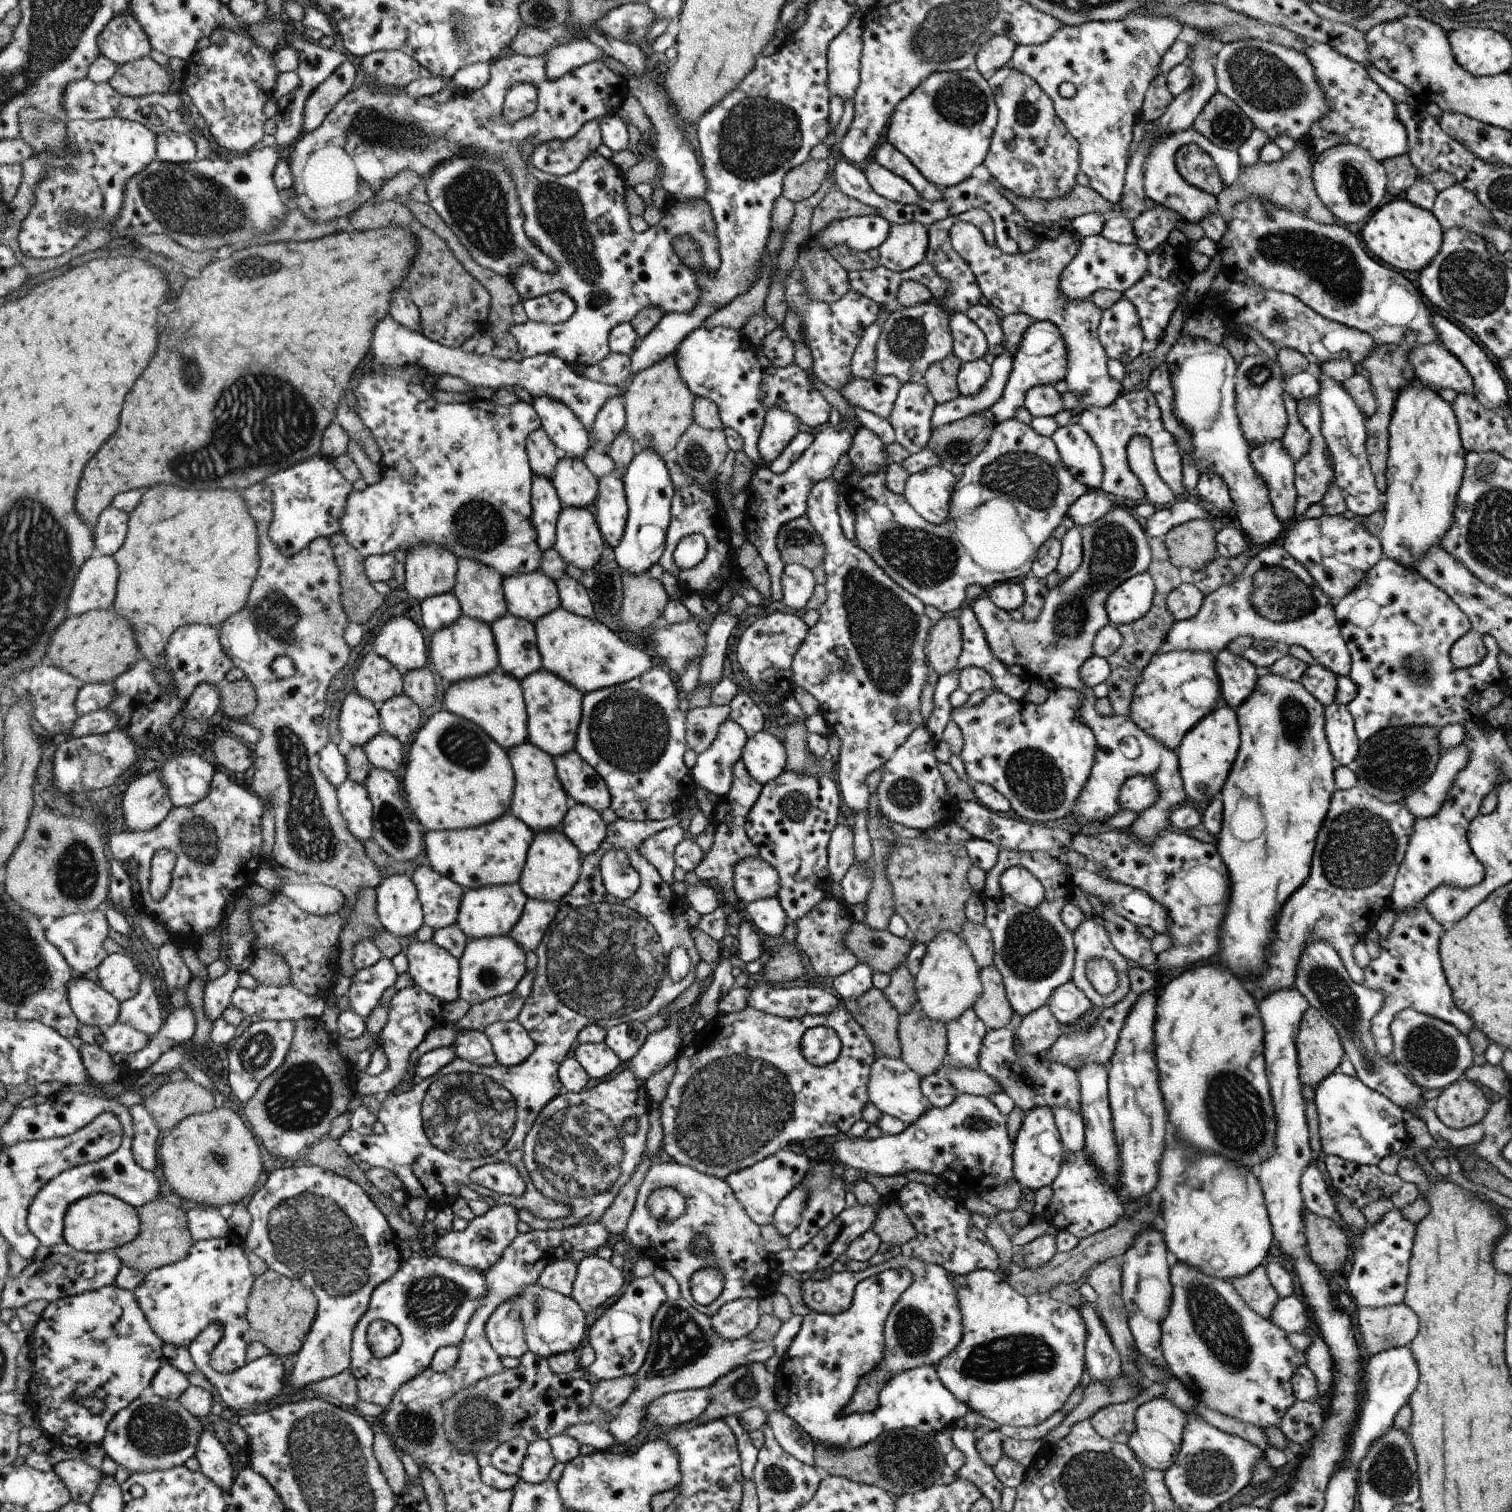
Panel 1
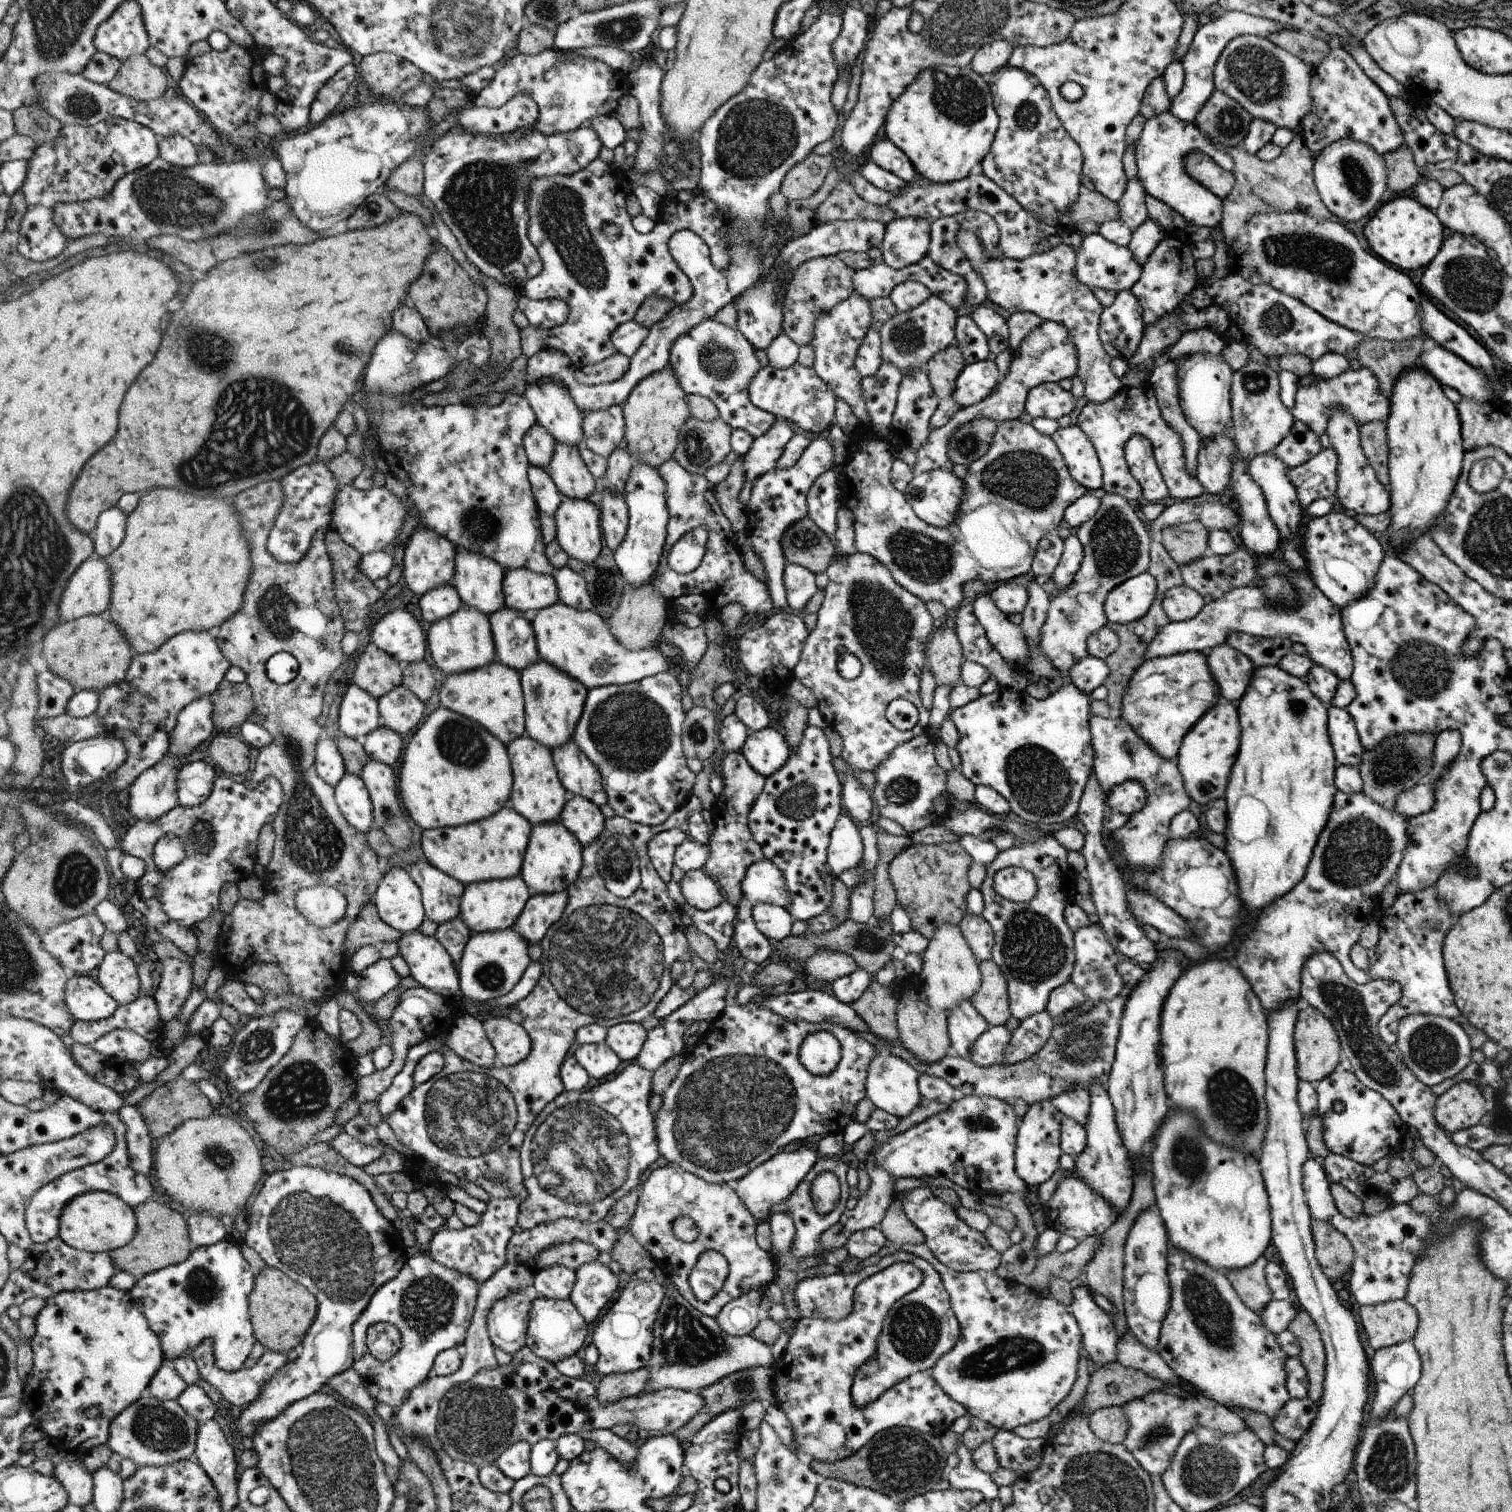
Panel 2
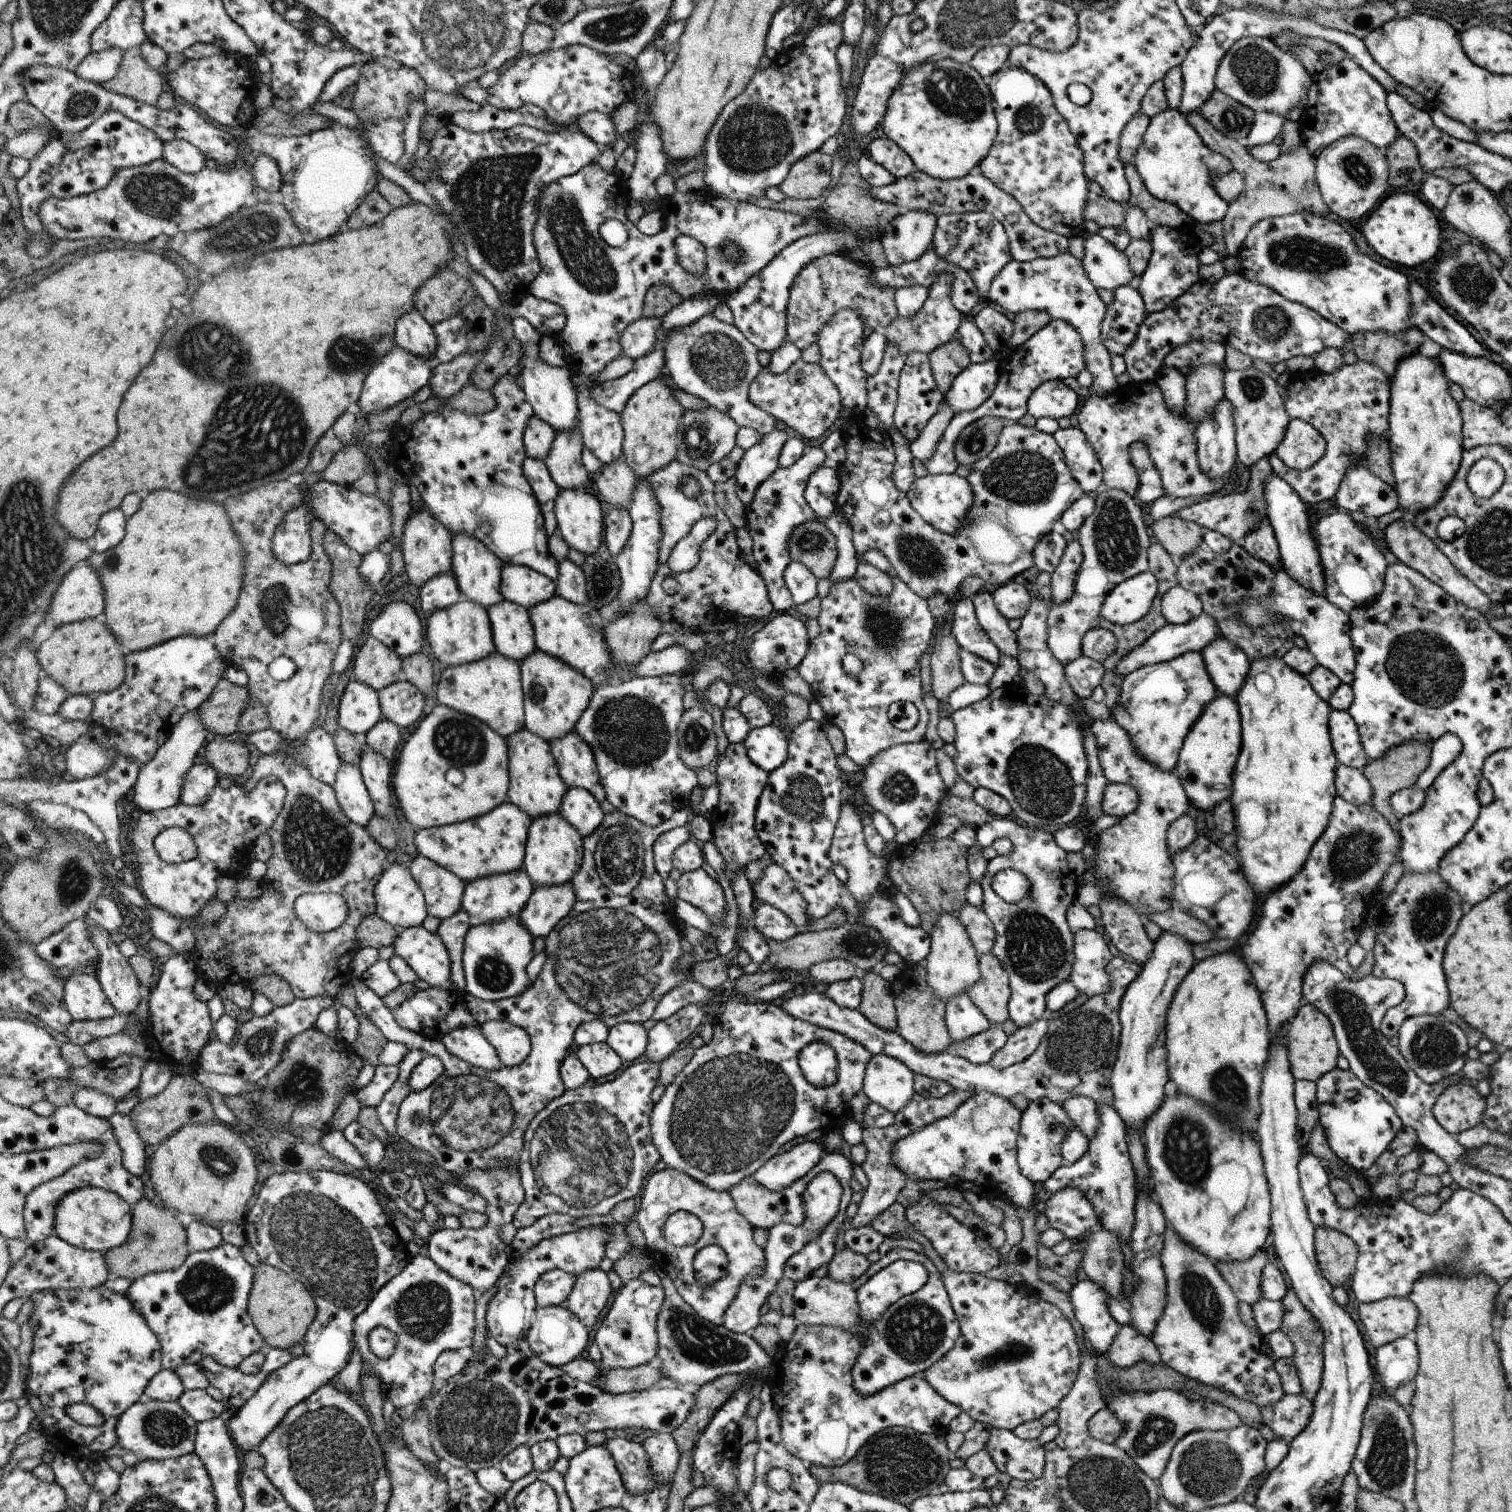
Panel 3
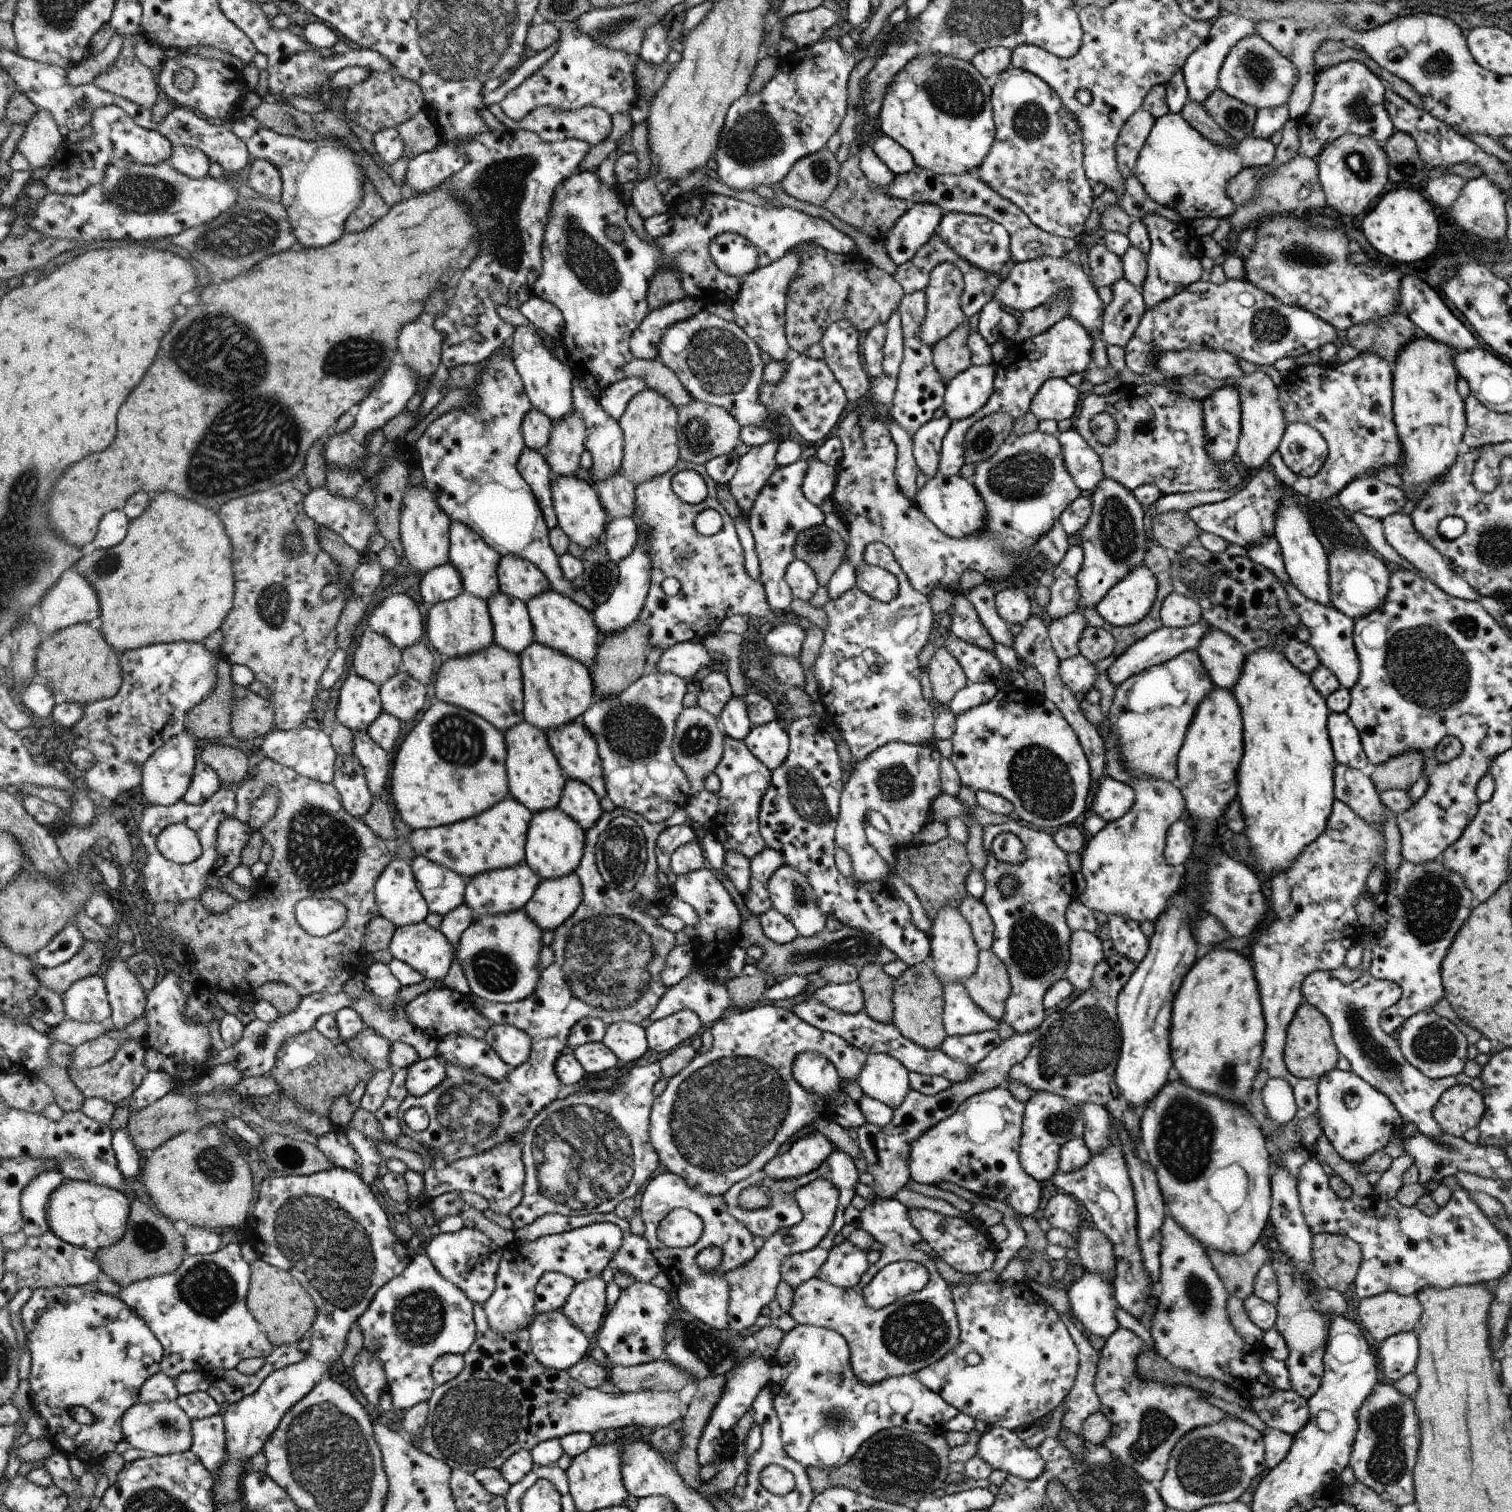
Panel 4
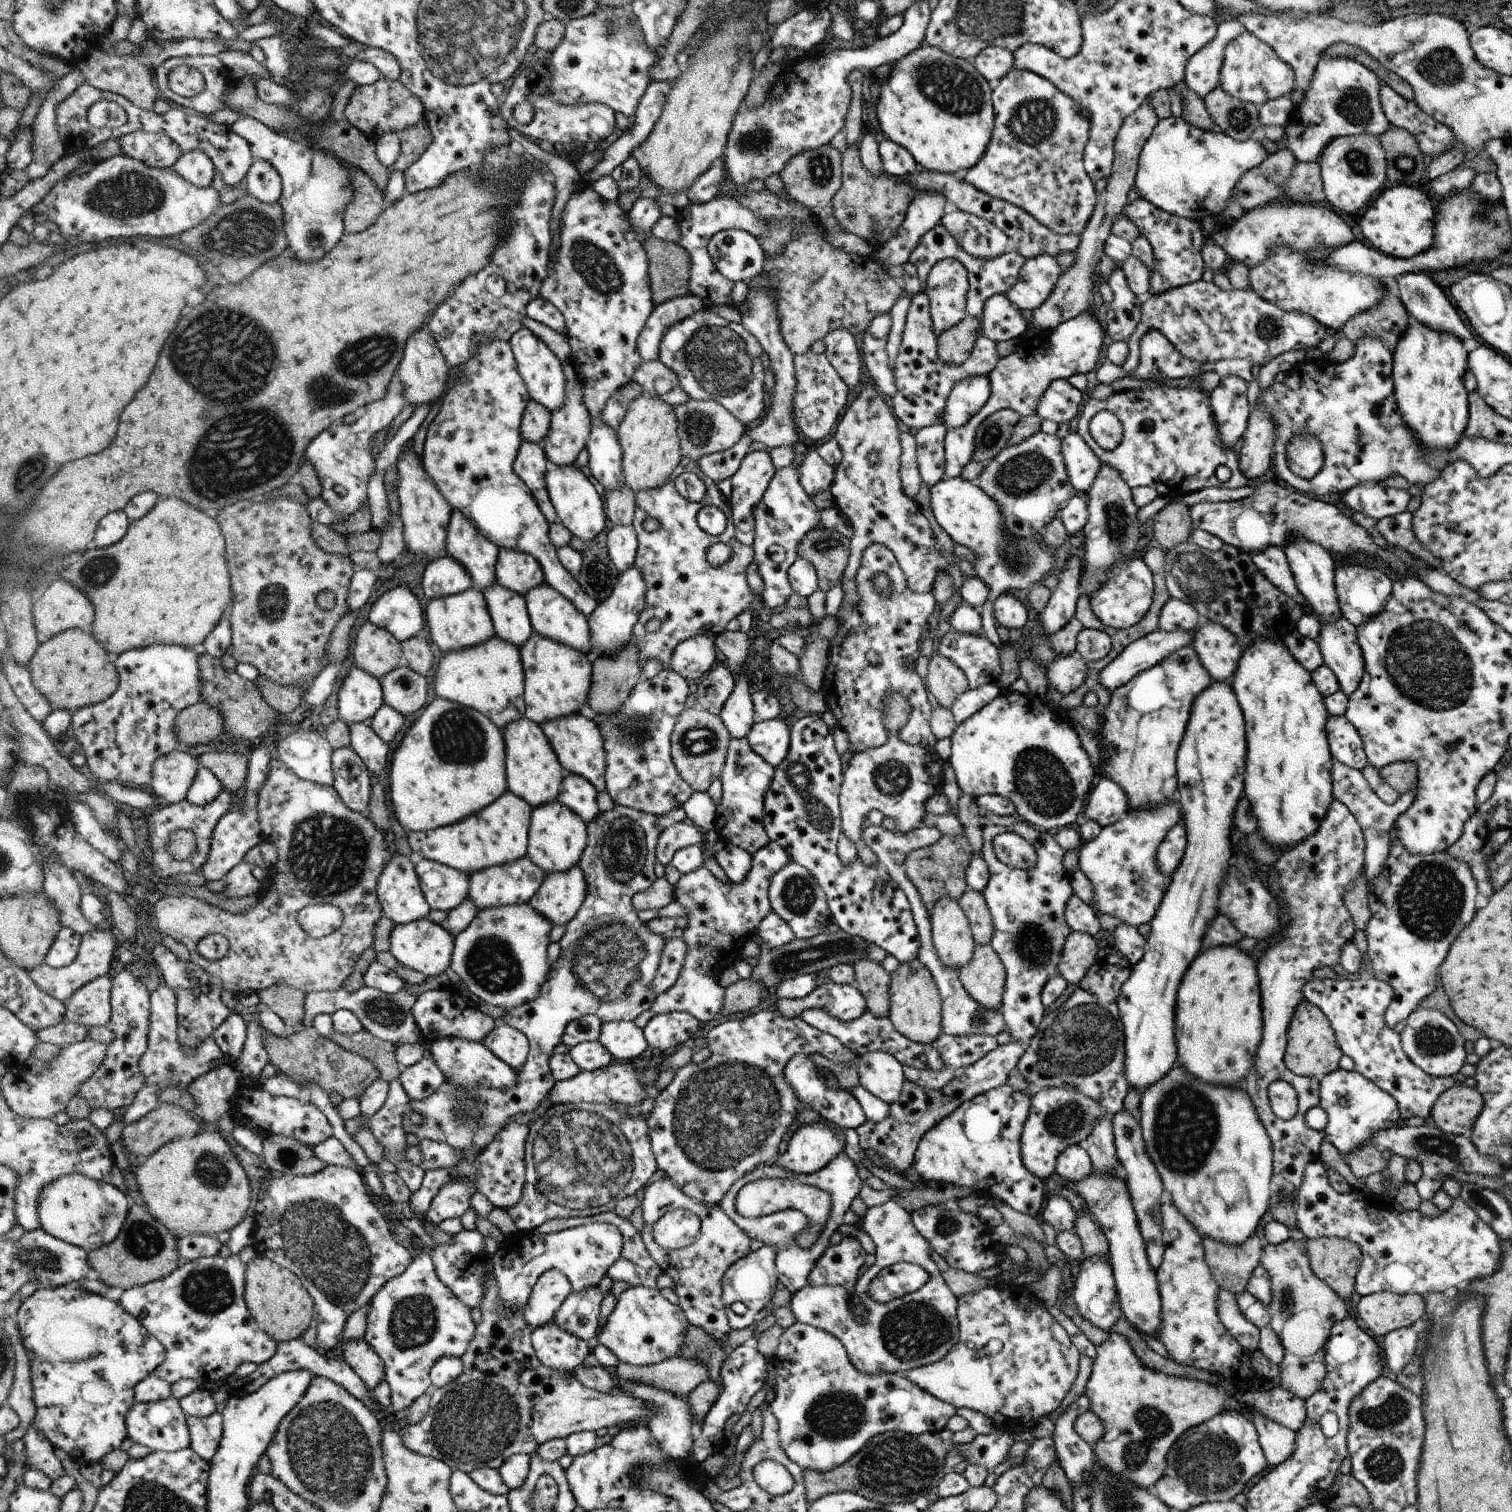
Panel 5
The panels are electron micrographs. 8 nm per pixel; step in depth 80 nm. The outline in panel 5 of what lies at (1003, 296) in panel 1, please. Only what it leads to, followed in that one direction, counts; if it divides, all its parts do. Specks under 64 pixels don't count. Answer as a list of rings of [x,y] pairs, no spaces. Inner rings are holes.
[[[1038,255],[1026,259],[1017,283],[1004,293],[1020,310],[1036,310],[1056,290],[1056,284],[1064,272],[1056,258]]]

